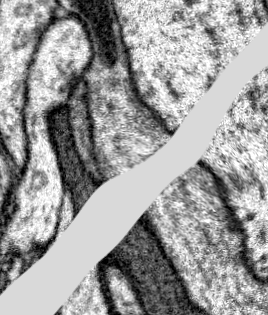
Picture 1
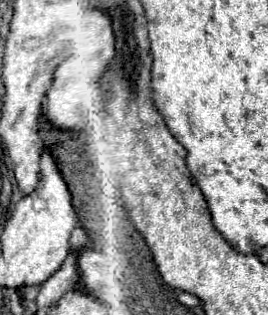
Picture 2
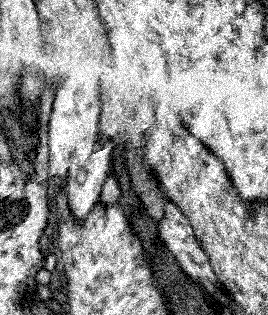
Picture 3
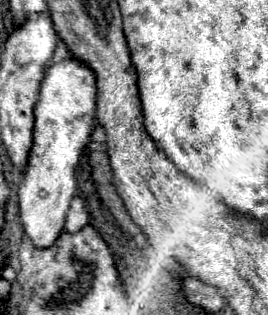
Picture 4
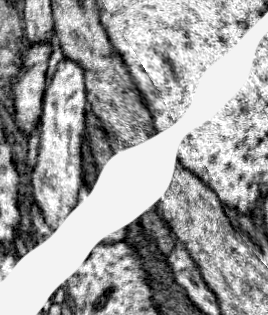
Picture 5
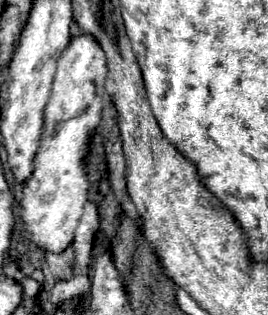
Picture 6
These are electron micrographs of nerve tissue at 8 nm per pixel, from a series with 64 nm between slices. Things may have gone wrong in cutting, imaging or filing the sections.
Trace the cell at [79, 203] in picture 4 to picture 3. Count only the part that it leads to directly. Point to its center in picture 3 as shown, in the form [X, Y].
[110, 193]

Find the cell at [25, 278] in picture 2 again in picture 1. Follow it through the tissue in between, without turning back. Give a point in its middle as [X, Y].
[40, 199]

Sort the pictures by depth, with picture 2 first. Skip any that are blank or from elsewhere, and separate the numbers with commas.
2, 1, 6, 4, 5, 3

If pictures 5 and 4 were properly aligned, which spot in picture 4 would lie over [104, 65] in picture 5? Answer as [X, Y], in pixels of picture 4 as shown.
[119, 81]

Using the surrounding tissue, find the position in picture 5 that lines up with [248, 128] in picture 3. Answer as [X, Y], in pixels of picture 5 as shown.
[230, 137]

